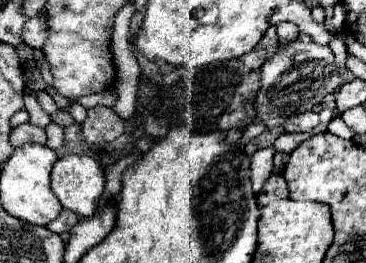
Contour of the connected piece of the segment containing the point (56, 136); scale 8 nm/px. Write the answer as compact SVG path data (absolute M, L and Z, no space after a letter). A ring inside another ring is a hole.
M50 124L50 126L46 128L46 136L48 136L46 146L52 148L52 150L56 150L56 148L62 144L62 140L64 140L64 128L60 128L60 126L56 126L56 124Z

